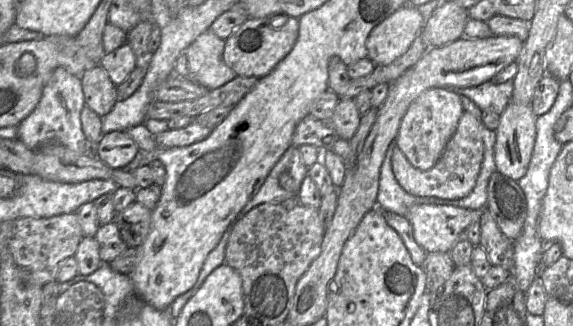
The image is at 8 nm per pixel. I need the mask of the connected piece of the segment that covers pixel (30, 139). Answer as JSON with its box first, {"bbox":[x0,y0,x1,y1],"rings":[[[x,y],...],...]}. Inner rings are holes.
{"bbox":[17,67,93,153],"rings":[[[57,67],[42,90],[42,96],[34,110],[18,125],[17,139],[32,149],[49,144],[58,143],[78,153],[87,153],[93,144],[89,144],[82,126],[80,114],[85,105],[81,79],[71,74],[64,67]]]}

